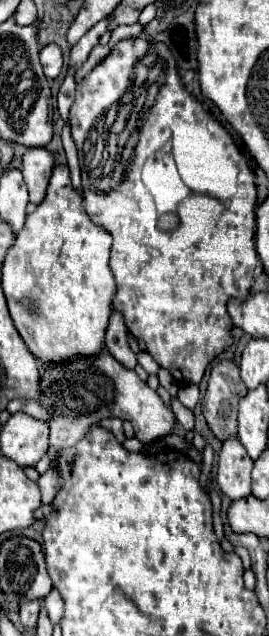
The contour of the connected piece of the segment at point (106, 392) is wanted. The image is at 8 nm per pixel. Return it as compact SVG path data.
M102 350L96 356L76 356L68 362L42 364L40 376L38 402L50 412L50 446L56 450L74 446L88 434L88 430L108 418L130 420L134 436L142 442L162 438L176 426L176 416L168 406L164 406L162 398L150 390L150 386L142 382L134 370L120 364L108 350Z

